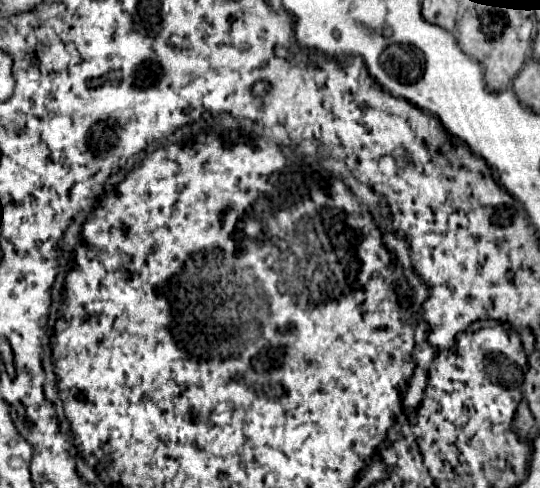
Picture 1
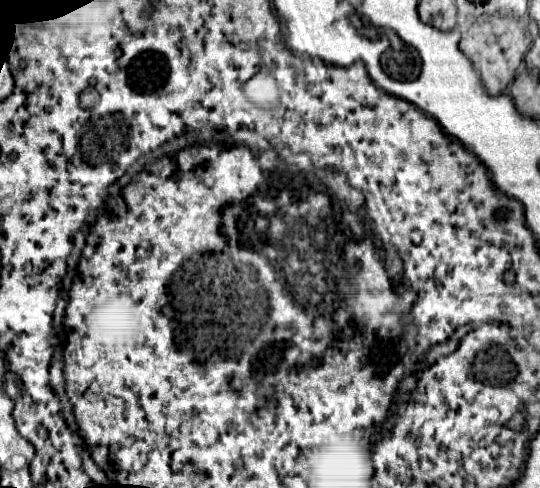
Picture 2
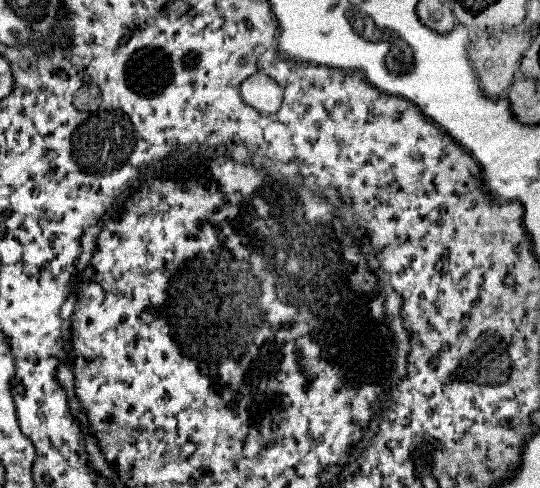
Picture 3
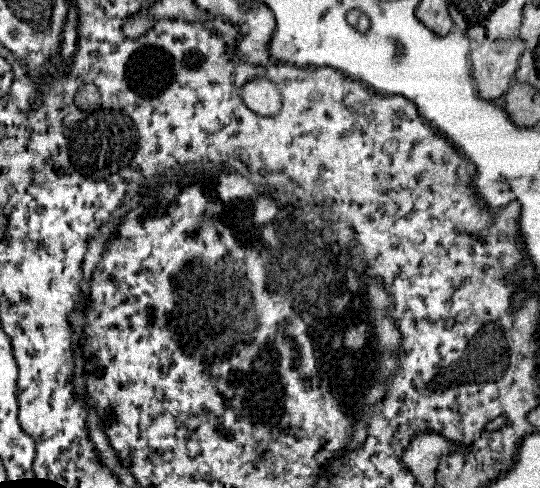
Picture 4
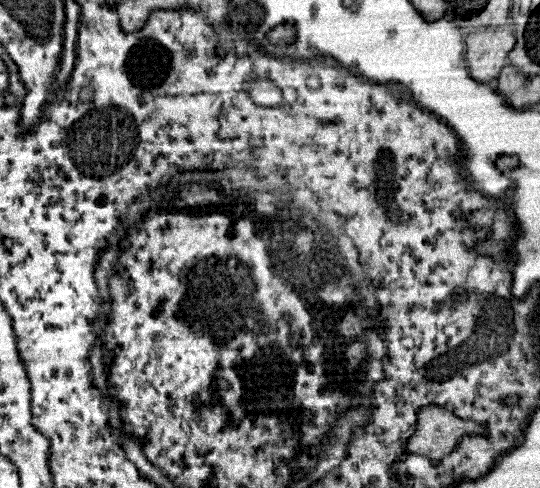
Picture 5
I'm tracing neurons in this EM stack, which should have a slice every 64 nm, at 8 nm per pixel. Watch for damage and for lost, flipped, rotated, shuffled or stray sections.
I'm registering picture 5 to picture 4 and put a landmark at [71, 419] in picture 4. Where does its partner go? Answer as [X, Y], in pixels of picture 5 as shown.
[83, 416]

